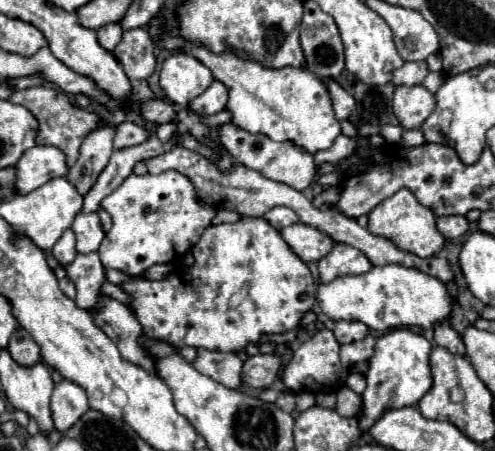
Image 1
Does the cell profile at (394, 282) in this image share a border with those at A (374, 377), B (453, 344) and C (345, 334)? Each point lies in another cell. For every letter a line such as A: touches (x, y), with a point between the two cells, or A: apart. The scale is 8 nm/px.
A: touches (399, 327)
B: touches (440, 322)
C: touches (356, 320)

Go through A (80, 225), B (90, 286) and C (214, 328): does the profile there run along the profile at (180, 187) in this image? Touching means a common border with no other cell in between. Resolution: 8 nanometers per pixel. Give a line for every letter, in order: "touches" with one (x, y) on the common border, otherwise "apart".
A: touches (101, 241)
B: touches (101, 261)
C: touches (201, 237)

